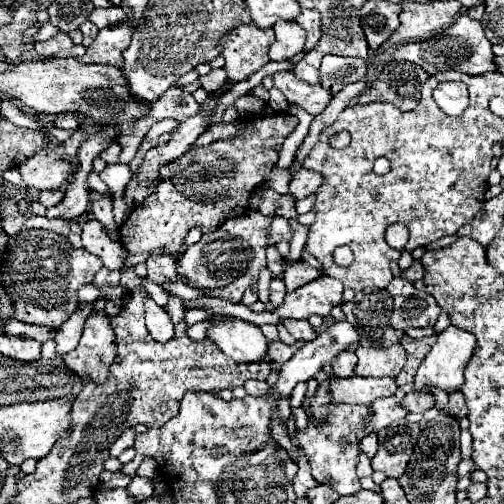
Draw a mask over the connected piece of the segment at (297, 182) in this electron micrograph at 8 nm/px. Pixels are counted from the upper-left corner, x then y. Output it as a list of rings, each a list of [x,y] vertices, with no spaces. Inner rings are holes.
[[[301,168],[293,174],[293,178],[289,182],[289,194],[295,200],[301,200],[301,198],[307,198],[309,194],[313,194],[319,184],[321,184],[321,174]]]

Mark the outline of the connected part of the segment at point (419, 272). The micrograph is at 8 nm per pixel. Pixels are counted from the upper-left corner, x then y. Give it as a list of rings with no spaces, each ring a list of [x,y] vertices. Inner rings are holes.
[[[415,260],[413,266],[401,274],[401,278],[407,278],[407,280],[411,280],[411,282],[417,282],[417,280],[423,278],[423,274],[425,274],[425,268],[423,268],[421,260]]]

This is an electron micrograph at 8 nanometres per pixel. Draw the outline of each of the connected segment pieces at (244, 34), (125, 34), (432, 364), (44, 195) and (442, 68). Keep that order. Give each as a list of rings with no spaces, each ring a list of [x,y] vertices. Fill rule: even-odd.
[[[239,24],[221,36],[225,72],[229,80],[241,82],[269,62],[267,50],[275,32],[261,30],[257,24]]]
[[[121,22],[117,26],[107,26],[99,30],[95,42],[89,46],[87,54],[77,58],[85,64],[111,64],[115,68],[123,66],[123,50],[129,46],[133,34],[133,26],[129,22]]]
[[[457,326],[443,330],[415,374],[415,392],[429,392],[431,386],[447,392],[461,390],[463,370],[473,356],[475,342],[473,334]]]
[[[41,190],[39,196],[37,196],[37,200],[39,200],[45,208],[51,208],[51,206],[59,204],[61,198],[63,198],[63,192],[61,192],[61,190]]]
[[[461,16],[443,34],[437,34],[437,36],[433,36],[429,40],[423,40],[421,42],[421,68],[427,74],[447,72],[447,70],[459,70],[459,72],[467,72],[467,74],[473,74],[473,76],[495,70],[491,42],[487,40],[481,22],[473,20],[469,16]]]

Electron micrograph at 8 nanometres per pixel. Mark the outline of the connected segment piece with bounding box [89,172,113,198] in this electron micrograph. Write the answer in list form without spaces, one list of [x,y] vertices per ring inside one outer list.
[[[91,172],[91,174],[89,174],[89,184],[91,184],[91,188],[93,188],[93,190],[97,190],[99,194],[103,194],[103,196],[107,196],[107,198],[111,198],[111,196],[113,196],[113,194],[111,194],[111,190],[109,190],[109,186],[107,186],[107,184],[105,184],[105,182],[95,174],[95,172]]]

